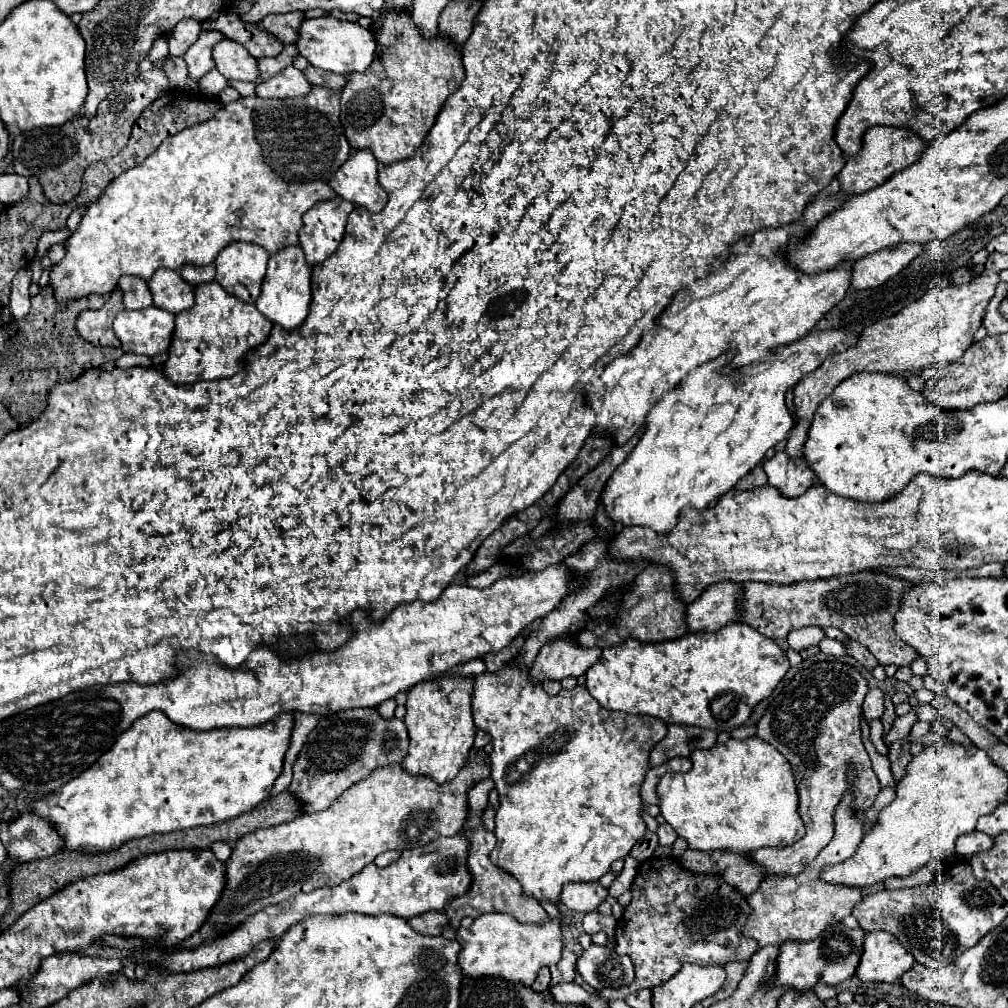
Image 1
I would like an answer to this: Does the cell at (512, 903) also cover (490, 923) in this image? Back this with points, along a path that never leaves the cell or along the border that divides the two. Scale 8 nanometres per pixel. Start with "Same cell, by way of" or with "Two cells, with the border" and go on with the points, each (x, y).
Two cells, with the border (475, 919), (478, 916), (482, 916), (482, 914), (494, 912), (508, 913), (520, 922), (527, 923), (542, 923), (548, 921), (549, 917)

